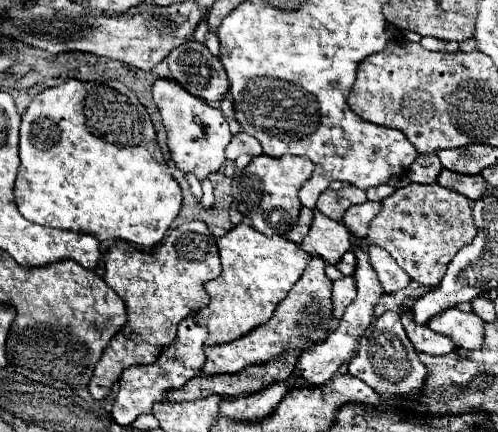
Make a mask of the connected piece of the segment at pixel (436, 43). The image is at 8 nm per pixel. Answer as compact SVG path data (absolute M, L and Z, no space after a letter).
M421 38L421 46L425 50L435 50L435 52L459 52L459 42L447 42L437 38Z

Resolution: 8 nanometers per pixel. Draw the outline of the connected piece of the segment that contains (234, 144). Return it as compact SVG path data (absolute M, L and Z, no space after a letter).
M239 132L239 134L235 134L235 136L231 138L229 146L225 148L225 154L227 154L229 160L235 160L235 158L239 158L241 154L259 156L259 154L263 154L263 150L261 150L261 144L259 144L253 136Z

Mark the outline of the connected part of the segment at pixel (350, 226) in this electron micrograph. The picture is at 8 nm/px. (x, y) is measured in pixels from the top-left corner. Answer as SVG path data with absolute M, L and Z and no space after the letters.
M365 202L351 206L343 216L343 224L355 238L365 238L369 222L379 214L379 210L381 210L381 202Z

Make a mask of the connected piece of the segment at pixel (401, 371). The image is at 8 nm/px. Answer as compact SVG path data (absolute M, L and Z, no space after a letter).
M385 312L373 320L373 324L367 328L363 338L359 340L357 356L349 362L349 374L369 384L381 396L399 394L399 396L413 398L421 390L427 370L417 360L417 352L411 346L397 312Z

